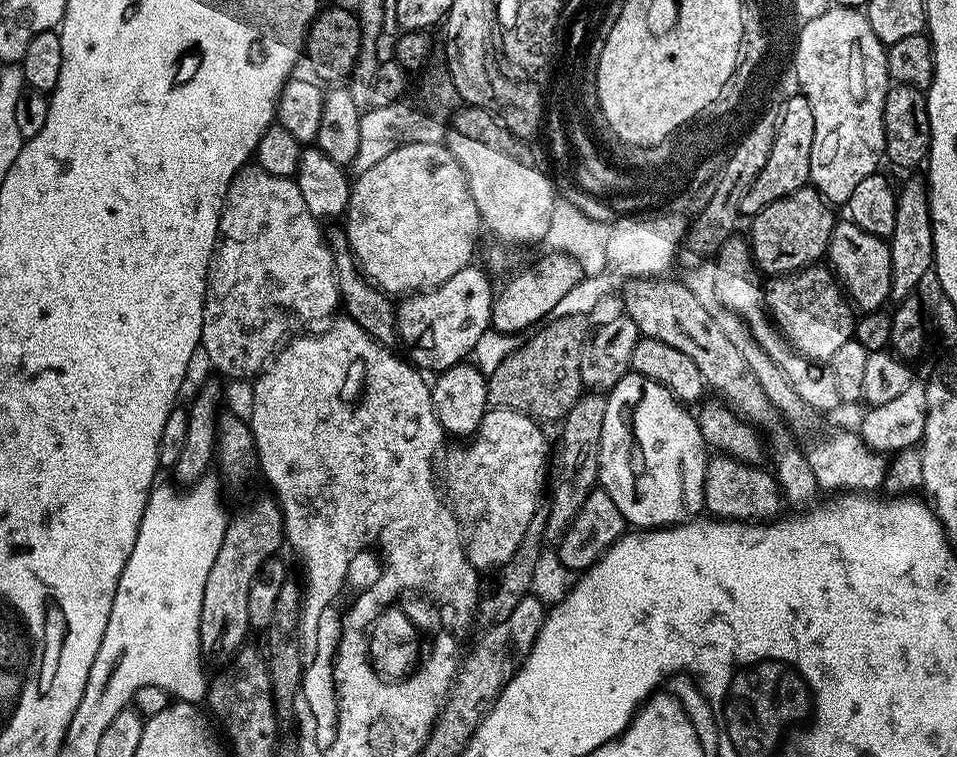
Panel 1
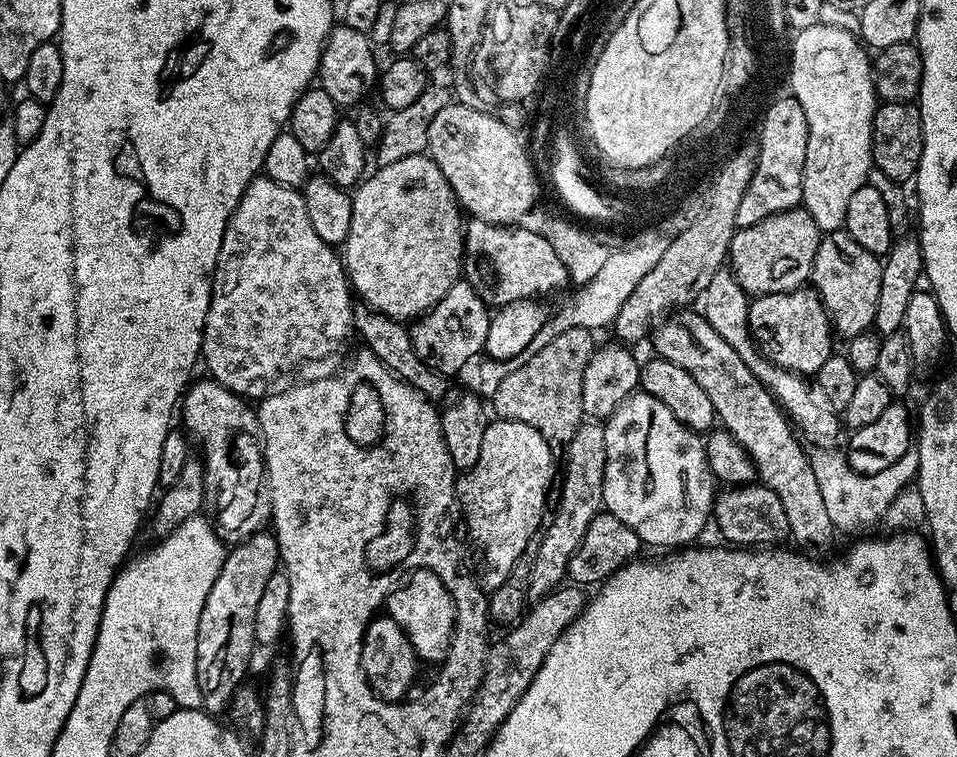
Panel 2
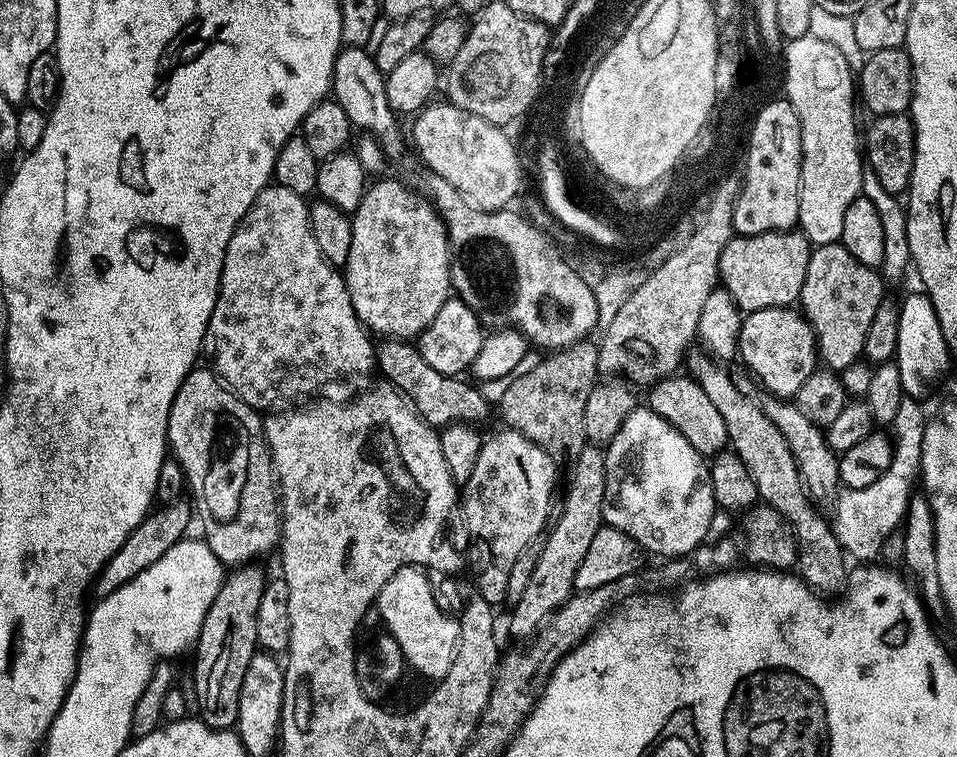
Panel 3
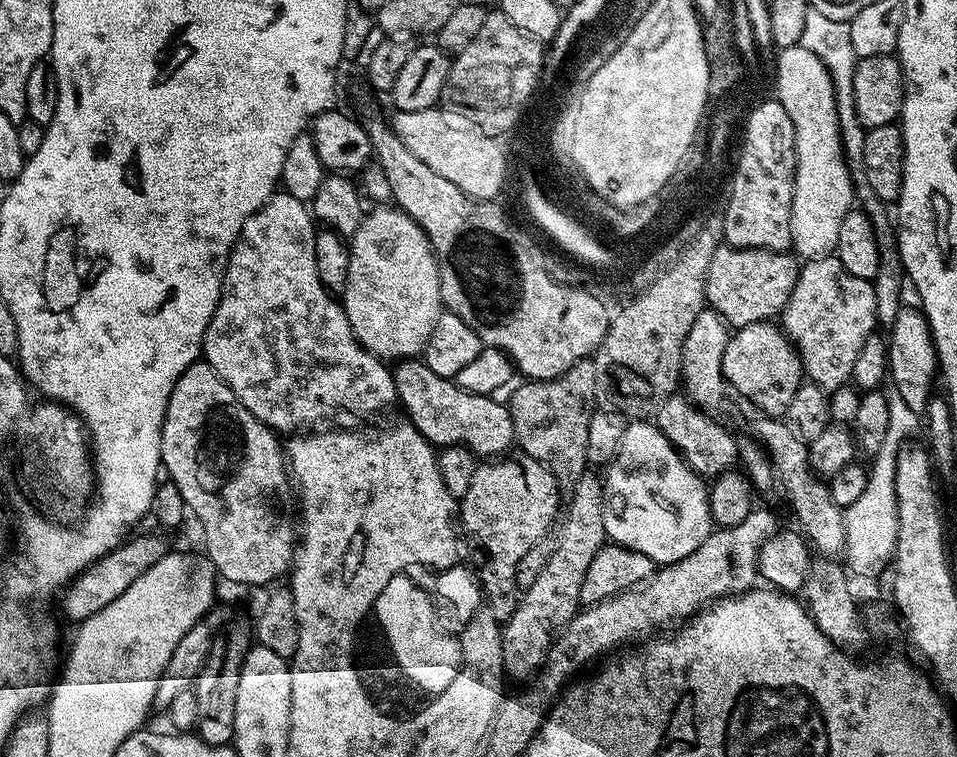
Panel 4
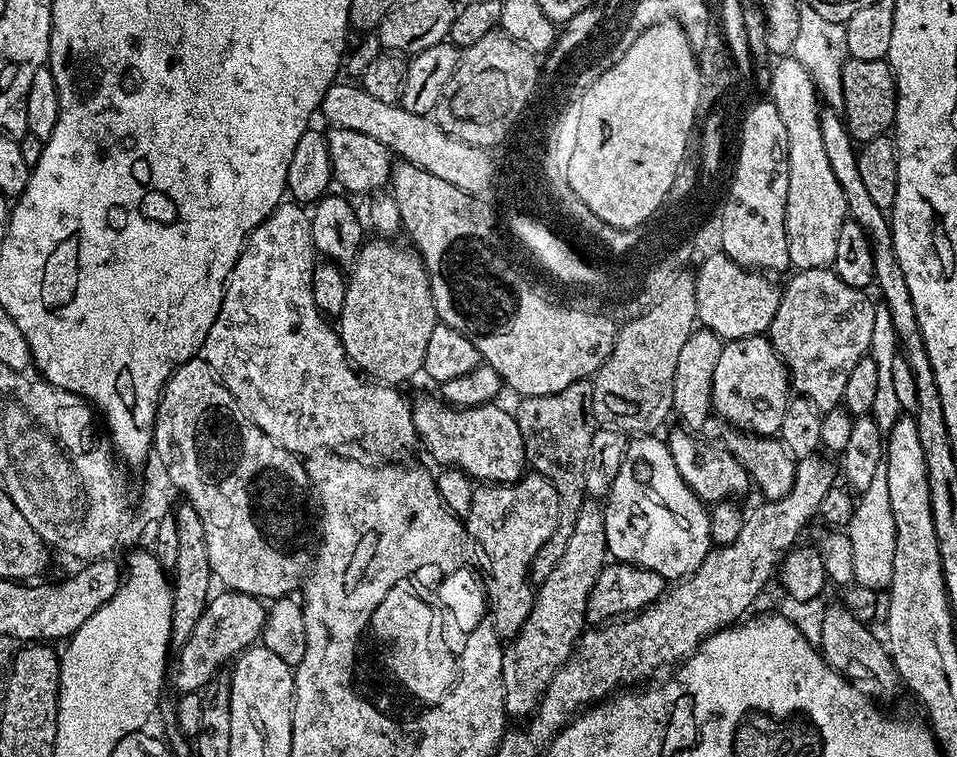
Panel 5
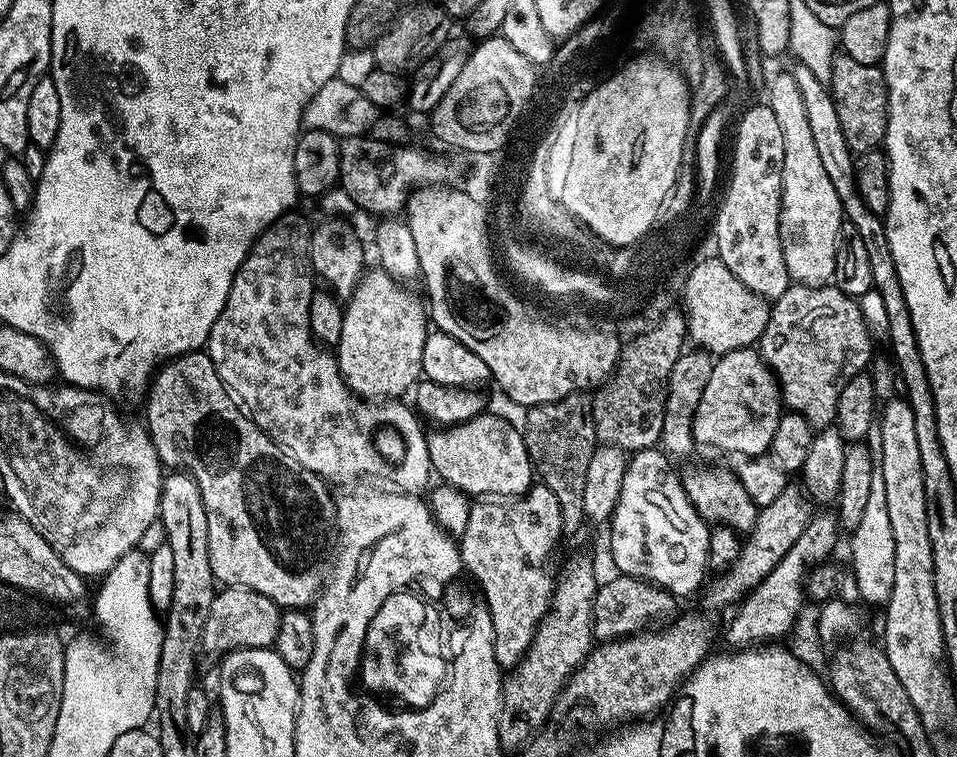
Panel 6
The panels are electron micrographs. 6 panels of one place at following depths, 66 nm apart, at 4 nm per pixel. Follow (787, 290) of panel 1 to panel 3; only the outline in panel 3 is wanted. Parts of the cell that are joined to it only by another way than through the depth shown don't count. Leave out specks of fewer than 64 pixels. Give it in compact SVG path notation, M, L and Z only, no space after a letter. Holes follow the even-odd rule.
M792 306L747 313L740 322L736 351L738 360L760 379L764 392L773 397L796 397L798 390L802 390L802 382L806 382L806 378L818 368L816 336L807 318Z

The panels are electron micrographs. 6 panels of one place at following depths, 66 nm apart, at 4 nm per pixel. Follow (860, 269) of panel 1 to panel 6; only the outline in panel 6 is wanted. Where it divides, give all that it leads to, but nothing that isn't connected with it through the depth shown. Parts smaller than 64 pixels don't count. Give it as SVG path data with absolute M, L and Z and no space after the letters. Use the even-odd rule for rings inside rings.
M793 283L771 305L758 351L776 375L783 407L802 414L813 430L819 430L834 424L838 394L842 394L842 386L850 378L869 367L874 356L872 344L874 337L863 320L857 297L848 296L835 286L811 288Z

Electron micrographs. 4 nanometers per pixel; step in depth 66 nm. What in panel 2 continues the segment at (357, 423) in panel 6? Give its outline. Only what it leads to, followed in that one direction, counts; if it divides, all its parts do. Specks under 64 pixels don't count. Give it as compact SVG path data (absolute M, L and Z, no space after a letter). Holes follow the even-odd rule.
M257 176L246 186L238 206L228 219L216 259L204 340L200 343L202 364L208 367L207 375L236 396L259 401L269 395L271 384L287 368L338 351L347 342L348 335L353 335L353 307L354 296L343 259L333 245L318 238L303 195L295 188L274 182L269 176Z

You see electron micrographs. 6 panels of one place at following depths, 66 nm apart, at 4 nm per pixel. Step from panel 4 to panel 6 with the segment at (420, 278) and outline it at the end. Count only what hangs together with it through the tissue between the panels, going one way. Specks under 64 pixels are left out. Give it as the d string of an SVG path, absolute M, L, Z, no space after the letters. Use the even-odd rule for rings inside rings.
M372 270L365 271L364 277L358 282L358 286L354 290L354 294L343 305L344 317L342 318L342 338L334 345L334 355L338 366L340 367L340 373L342 378L346 382L346 386L350 389L355 396L359 396L366 400L373 402L383 402L393 398L403 397L403 392L413 387L421 379L422 376L422 346L426 346L426 338L430 331L430 316L426 311L426 304L423 299L420 300L416 296L411 296L407 292L405 285L401 281L391 277L390 274L381 271Z

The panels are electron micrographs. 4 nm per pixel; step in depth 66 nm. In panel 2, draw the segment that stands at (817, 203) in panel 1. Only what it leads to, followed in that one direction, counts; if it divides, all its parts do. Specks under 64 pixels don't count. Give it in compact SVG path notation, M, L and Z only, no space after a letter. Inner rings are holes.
M803 206L762 218L762 222L754 226L737 228L728 247L727 263L732 277L752 298L805 287L812 274L814 254L818 254L821 235L820 227Z

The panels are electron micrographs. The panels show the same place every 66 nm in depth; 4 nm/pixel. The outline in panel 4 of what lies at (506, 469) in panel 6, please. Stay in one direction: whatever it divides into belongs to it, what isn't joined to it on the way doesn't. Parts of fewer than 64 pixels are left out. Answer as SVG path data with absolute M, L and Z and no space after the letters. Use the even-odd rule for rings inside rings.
M420 358L399 361L392 368L392 377L399 407L404 407L404 412L408 415L405 416L407 423L415 426L418 434L422 434L422 438L426 438L437 449L459 446L468 448L477 458L500 458L511 449L508 448L511 444L513 447L516 431L507 404L498 405L489 395L470 393L460 388L455 379L434 374L434 370L430 370L430 366Z

